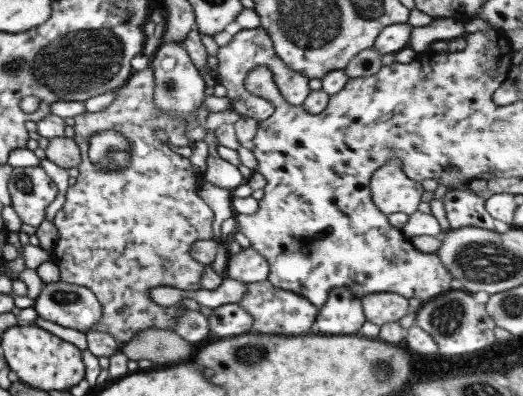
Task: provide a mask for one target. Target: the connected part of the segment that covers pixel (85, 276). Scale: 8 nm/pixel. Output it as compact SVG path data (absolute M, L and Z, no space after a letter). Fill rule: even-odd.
M152 67L144 68L141 71L134 71L119 89L114 90L116 98L111 105L108 105L104 110L97 113L86 111L74 117L75 125L73 128L75 136L73 139L81 150L81 163L77 166L79 175L76 177L76 183L67 188L66 201L53 219L58 237L55 247L52 250L52 259L53 263L59 268L61 281L89 288L97 296L97 299L103 306L103 313L99 324L89 331L110 332L120 345L128 342L141 330L175 329L175 324L177 323L175 318L179 317L186 307L181 302L174 306L160 306L149 297L149 290L160 285L176 287L184 292L194 292L195 290L202 289L200 277L205 269L205 265L200 264L195 258L192 258L191 246L197 240L210 240L214 238L214 233L212 233L214 213L210 209L210 206L196 192L202 184L203 178L200 174L194 172L190 159L174 152L175 146L188 146L190 144L190 141L186 137L188 127L186 127L185 120L182 117L171 115L156 106L154 87L155 76ZM156 130L164 130L166 133L166 142L162 142L162 140L156 138Z

